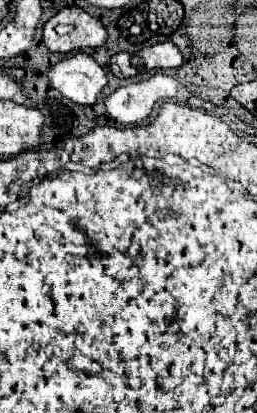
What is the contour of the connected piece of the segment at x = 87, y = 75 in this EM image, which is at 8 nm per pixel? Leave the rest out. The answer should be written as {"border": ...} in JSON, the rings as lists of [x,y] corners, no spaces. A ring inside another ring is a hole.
{"border":[[[77,52],[53,64],[47,70],[47,78],[55,90],[77,104],[95,104],[97,94],[107,84],[101,66],[85,52]]]}

